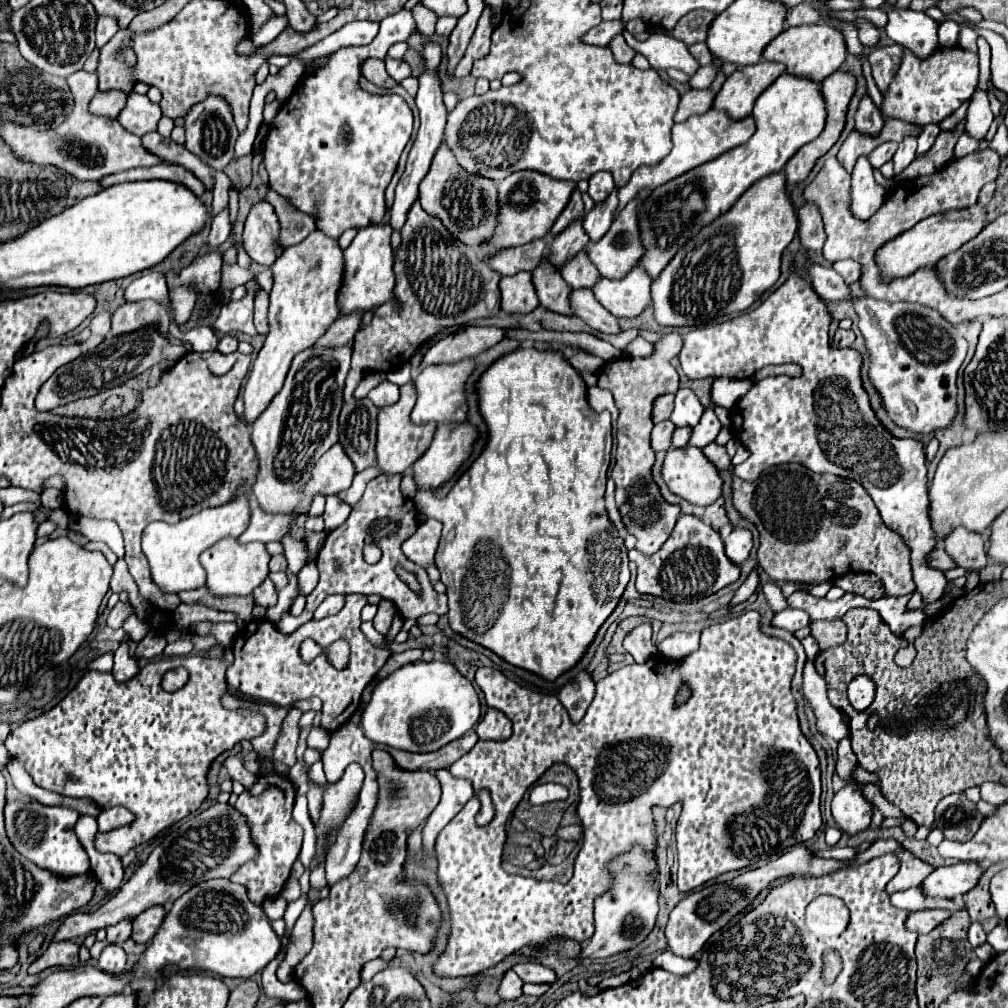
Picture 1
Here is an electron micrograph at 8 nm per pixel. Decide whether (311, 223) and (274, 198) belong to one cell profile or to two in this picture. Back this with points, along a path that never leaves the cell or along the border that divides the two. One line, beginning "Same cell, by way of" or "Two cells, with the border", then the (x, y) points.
Same cell, by way of (279, 204)

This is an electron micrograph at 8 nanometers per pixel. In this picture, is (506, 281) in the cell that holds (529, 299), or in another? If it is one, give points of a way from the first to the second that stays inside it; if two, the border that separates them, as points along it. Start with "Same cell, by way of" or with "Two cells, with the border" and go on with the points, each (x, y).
Same cell, by way of (526, 292)

